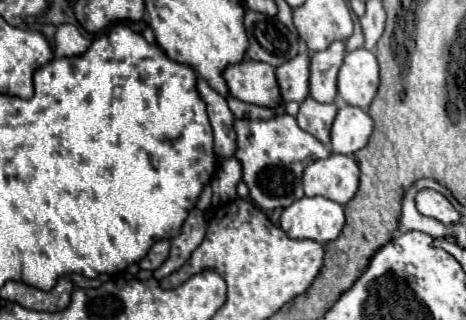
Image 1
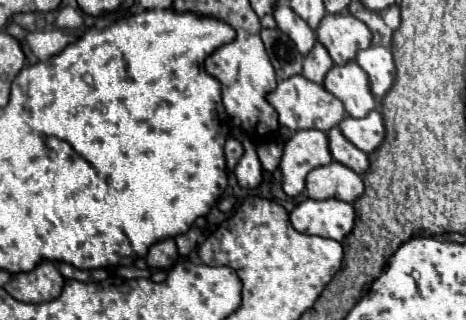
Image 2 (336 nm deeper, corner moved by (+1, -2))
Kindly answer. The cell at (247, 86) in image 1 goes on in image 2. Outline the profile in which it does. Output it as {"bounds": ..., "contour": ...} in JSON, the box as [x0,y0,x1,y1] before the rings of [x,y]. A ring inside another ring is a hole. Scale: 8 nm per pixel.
{"bounds":[266,75,344,131],"contour":[[[292,75],[288,79],[278,81],[278,87],[266,95],[266,101],[276,109],[280,125],[298,131],[298,129],[318,129],[318,131],[328,131],[344,119],[344,105],[328,93],[322,85],[316,85],[302,75]]]}

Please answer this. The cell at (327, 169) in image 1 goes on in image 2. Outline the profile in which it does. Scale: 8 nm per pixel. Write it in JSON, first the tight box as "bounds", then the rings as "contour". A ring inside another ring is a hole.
{"bounds":[306,161,364,201],"contour":[[[332,161],[316,167],[306,177],[306,193],[310,199],[340,199],[356,201],[364,191],[364,183],[356,171]]]}

